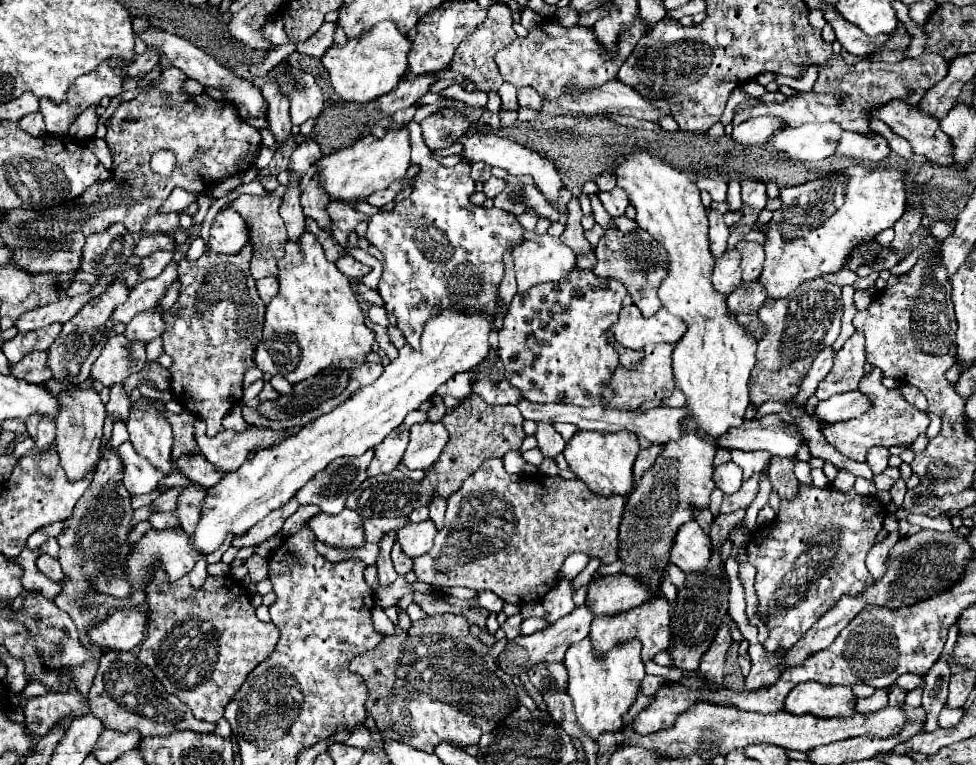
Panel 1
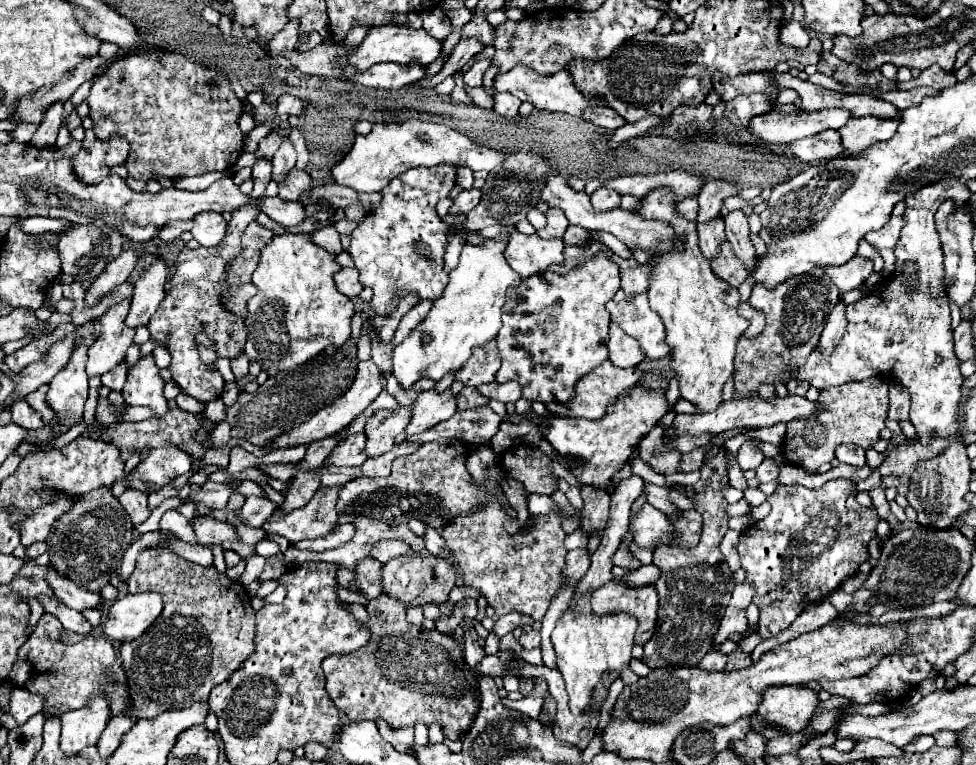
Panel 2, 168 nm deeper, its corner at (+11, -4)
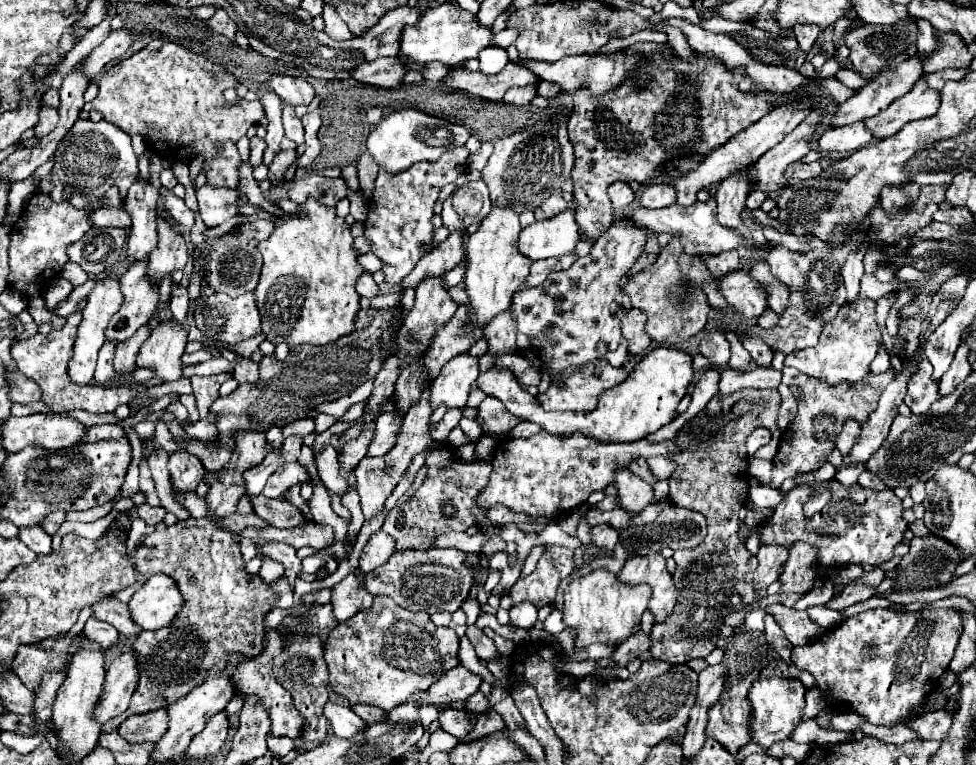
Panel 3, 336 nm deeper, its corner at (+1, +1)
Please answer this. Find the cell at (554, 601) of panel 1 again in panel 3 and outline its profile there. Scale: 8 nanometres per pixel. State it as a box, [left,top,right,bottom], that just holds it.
[592,524,618,550]

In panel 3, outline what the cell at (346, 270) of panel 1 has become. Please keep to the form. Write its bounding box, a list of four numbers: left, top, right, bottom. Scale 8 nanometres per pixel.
[356,272,378,298]

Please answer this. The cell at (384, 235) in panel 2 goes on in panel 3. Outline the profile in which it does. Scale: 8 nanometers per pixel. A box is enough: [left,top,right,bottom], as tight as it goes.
[364,146,468,284]

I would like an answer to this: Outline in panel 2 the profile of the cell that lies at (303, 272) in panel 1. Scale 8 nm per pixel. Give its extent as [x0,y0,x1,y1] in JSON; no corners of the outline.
[244,233,354,377]

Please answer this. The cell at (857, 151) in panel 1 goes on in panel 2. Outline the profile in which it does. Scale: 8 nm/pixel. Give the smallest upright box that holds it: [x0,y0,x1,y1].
[838,117,900,155]

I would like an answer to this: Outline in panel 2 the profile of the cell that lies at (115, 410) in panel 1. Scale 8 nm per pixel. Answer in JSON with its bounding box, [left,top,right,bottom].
[100,363,128,391]

